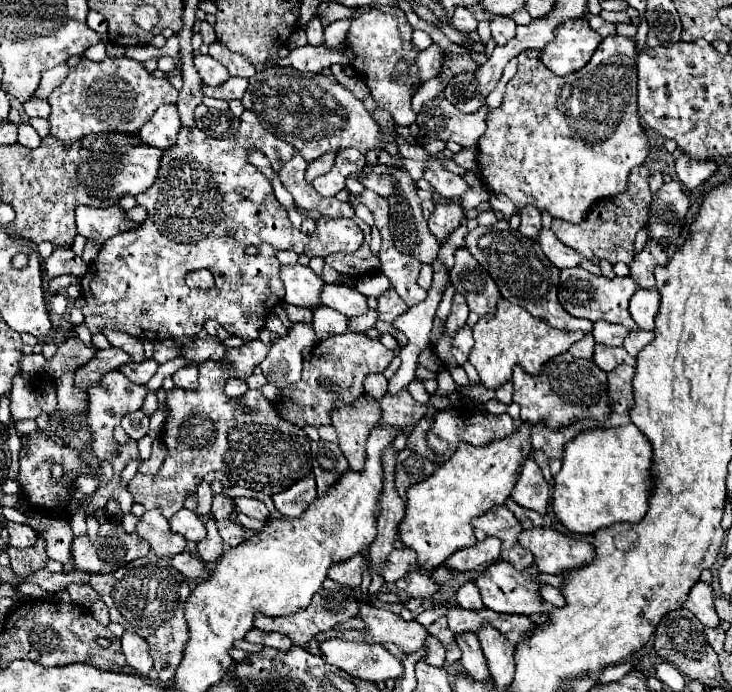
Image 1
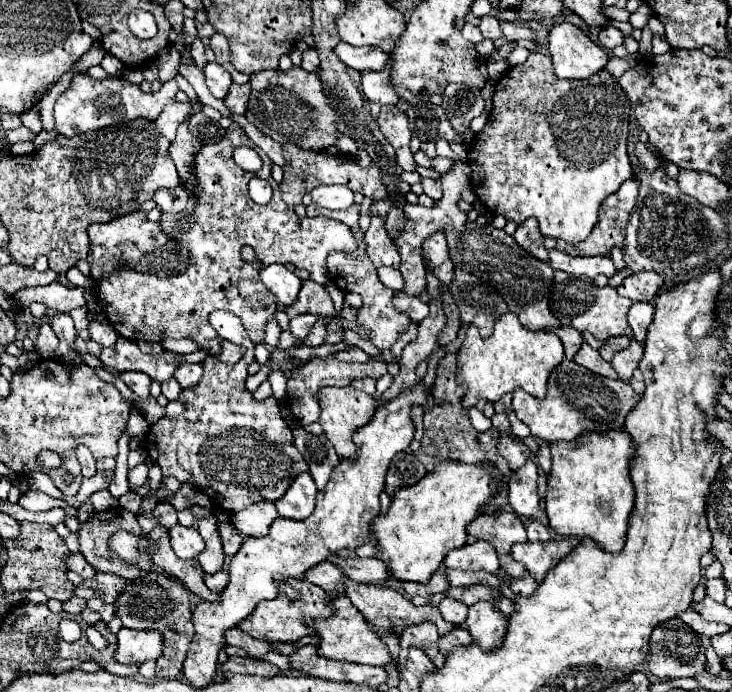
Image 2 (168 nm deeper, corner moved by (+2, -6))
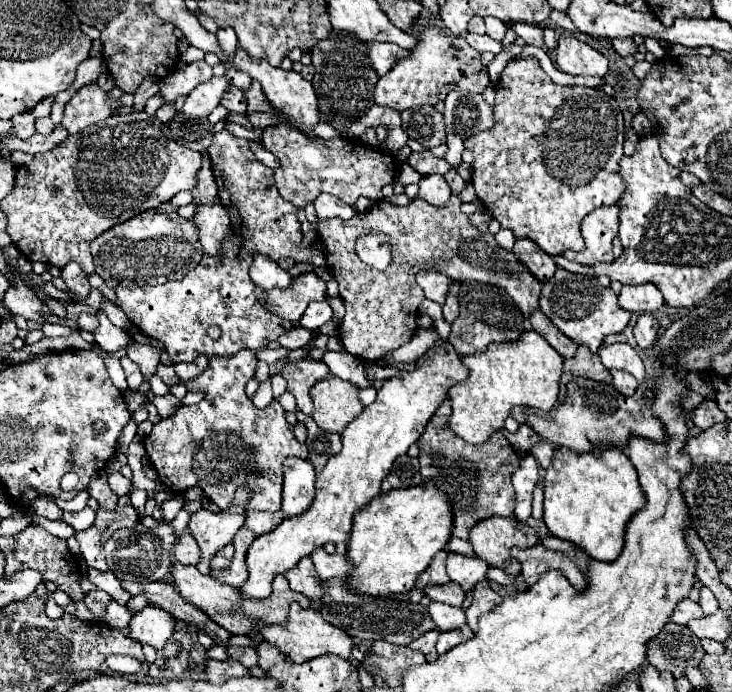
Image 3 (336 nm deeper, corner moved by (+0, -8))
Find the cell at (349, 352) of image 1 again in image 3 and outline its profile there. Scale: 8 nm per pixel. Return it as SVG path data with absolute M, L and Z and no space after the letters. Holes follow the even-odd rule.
M300 359L296 363L288 363L280 375L288 381L288 391L296 397L296 407L298 411L312 415L314 405L310 399L310 387L330 375L330 369L326 367L324 361L314 361L314 359Z

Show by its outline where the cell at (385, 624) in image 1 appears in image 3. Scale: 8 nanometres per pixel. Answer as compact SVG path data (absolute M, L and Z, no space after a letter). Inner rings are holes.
M294 603L290 607L290 613L288 613L288 621L286 623L282 623L282 625L256 623L256 629L264 637L264 641L276 645L294 663L304 663L304 661L308 661L312 657L326 655L326 653L338 655L342 659L350 659L352 647L354 647L352 639L342 629L326 623L318 611L314 611L314 609L302 609L298 603Z

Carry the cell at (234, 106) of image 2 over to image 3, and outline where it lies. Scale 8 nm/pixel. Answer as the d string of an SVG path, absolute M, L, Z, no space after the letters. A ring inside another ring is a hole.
M258 81L252 83L252 87L246 91L246 99L248 99L248 113L254 111L272 111L270 101L266 101L266 95L262 93L262 87L258 85Z

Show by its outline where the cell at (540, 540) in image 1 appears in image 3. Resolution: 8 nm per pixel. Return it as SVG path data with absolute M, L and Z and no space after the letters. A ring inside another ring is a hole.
M542 543L528 547L528 549L514 547L512 557L516 561L520 561L520 565L522 565L522 577L524 577L526 587L532 587L542 573L552 571L552 569L562 571L562 575L566 575L566 579L578 589L584 587L584 583L586 583L584 575L578 571L578 567L566 555L546 549Z

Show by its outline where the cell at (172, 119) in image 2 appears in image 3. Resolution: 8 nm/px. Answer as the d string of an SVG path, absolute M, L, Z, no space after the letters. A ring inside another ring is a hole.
M212 77L210 81L198 85L184 103L184 109L180 111L180 115L186 117L208 117L212 113L212 109L220 103L222 95L226 93L226 89L230 89L230 83L226 77Z

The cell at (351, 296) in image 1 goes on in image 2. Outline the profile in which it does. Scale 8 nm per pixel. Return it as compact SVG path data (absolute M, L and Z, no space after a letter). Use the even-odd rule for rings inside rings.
M304 281L296 303L286 307L288 317L298 317L298 315L306 315L306 313L316 315L316 317L326 317L326 319L336 317L336 309L334 309L334 303L332 303L328 291L314 281Z

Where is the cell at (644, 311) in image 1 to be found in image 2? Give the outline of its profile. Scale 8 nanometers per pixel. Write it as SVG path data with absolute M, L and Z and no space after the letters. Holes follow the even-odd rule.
M632 303L628 309L628 323L634 331L634 337L640 339L640 343L646 339L646 329L652 323L654 317L654 305L652 303Z

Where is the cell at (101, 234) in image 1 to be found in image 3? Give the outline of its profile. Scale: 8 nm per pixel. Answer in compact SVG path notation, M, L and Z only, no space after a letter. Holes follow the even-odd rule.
M166 203L158 209L138 213L96 237L92 241L92 257L96 273L108 287L142 287L182 279L204 257L204 249L192 219L180 217L178 207Z

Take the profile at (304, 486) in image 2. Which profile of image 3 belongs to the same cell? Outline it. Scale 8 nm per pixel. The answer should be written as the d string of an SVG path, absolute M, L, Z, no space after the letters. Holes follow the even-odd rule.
M288 457L284 461L282 511L286 515L300 515L310 507L314 501L314 477L316 471L308 459Z

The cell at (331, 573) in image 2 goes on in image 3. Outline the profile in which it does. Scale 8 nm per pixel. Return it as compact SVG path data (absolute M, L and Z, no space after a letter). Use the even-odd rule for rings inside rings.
M302 557L298 565L290 571L284 573L284 577L290 581L290 589L306 595L308 599L320 599L322 597L322 587L320 587L320 577L314 571L314 565L310 557Z

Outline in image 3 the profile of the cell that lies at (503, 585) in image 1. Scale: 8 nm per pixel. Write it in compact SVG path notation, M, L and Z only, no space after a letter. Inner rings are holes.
M446 583L446 585L428 585L424 589L424 595L430 597L430 601L440 601L446 605L460 607L464 601L464 591L456 583Z

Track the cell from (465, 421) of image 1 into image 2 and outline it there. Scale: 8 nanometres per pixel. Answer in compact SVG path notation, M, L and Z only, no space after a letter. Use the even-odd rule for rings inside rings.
M500 435L500 455L504 455L504 459L508 461L510 469L520 469L528 459L530 459L530 449L522 443L512 443L512 439L508 435Z

